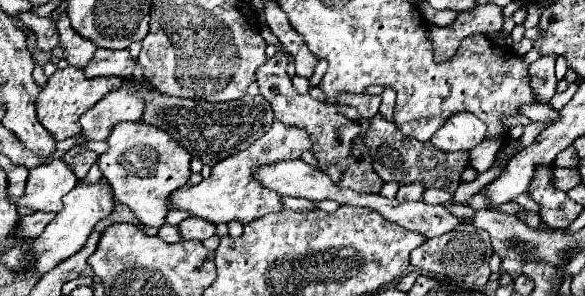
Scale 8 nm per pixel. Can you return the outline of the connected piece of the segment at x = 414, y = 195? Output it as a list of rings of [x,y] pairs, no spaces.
[[[410,184],[410,186],[400,186],[398,194],[396,194],[396,200],[422,200],[422,194],[424,194],[424,188],[418,186],[418,184]]]

